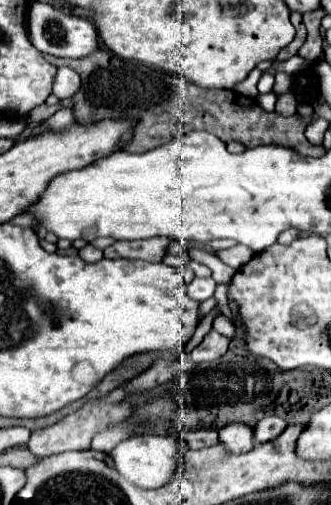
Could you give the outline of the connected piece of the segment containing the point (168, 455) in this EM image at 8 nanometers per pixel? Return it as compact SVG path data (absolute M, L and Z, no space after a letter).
M147 434L147 436L131 436L131 438L123 440L121 444L117 444L111 450L111 456L115 460L119 474L125 480L129 480L131 484L135 484L139 488L159 488L171 480L171 474L175 474L175 470L177 470L175 458L179 458L181 448L183 448L183 444L179 442L177 436Z

